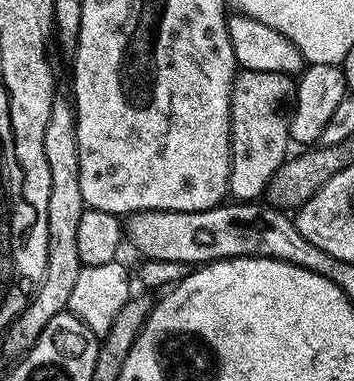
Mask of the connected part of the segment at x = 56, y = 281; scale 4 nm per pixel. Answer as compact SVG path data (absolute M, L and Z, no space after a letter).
M53 96L50 107L50 119L46 123L46 167L50 167L50 203L46 207L48 220L48 266L44 283L39 292L20 314L16 333L25 343L35 341L37 335L54 319L54 315L65 312L70 294L78 280L78 271L82 267L78 255L78 223L85 211L80 182L80 160L78 159L78 135L76 134L76 107L71 96Z

